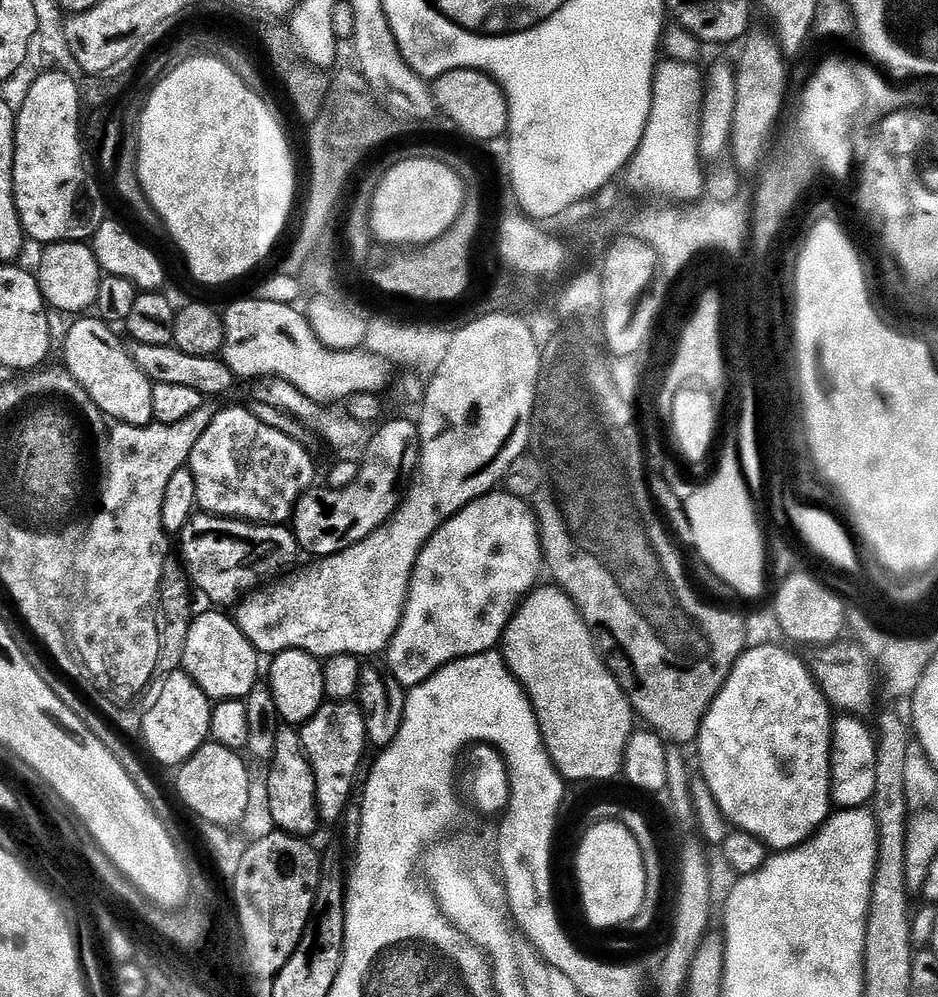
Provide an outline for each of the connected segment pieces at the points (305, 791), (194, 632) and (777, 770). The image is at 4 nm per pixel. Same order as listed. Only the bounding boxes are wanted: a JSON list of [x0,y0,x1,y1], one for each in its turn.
[[268,727,318,838],[183,611,261,700],[700,644,833,850]]

